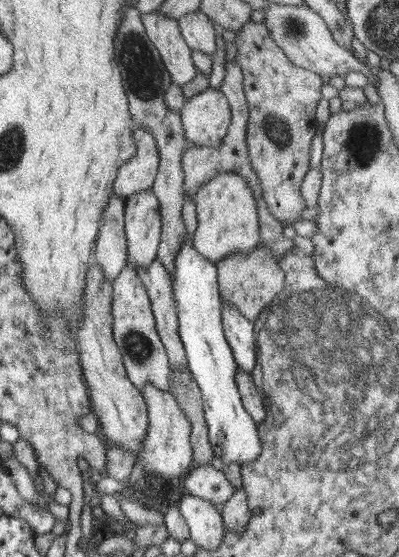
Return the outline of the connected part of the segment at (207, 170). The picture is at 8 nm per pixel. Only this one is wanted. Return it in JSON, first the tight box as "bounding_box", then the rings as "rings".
{"bounding_box":[182,59,275,224],"rings":[[[234,59],[229,61],[225,65],[226,74],[220,89],[227,97],[228,103],[231,105],[231,123],[228,128],[228,133],[222,141],[222,145],[218,147],[212,146],[196,146],[188,144],[184,149],[184,155],[182,155],[182,170],[184,174],[184,190],[190,200],[194,201],[196,192],[200,190],[200,187],[204,186],[204,183],[210,181],[215,175],[222,173],[234,173],[245,177],[248,180],[248,185],[252,189],[252,195],[256,201],[256,205],[259,208],[258,217],[264,224],[267,221],[274,222],[275,217],[270,213],[270,210],[266,206],[266,202],[262,198],[262,190],[260,190],[260,183],[248,156],[248,149],[246,143],[246,124],[248,124],[249,109],[247,99],[244,93],[244,74],[239,68],[239,63]]]}

